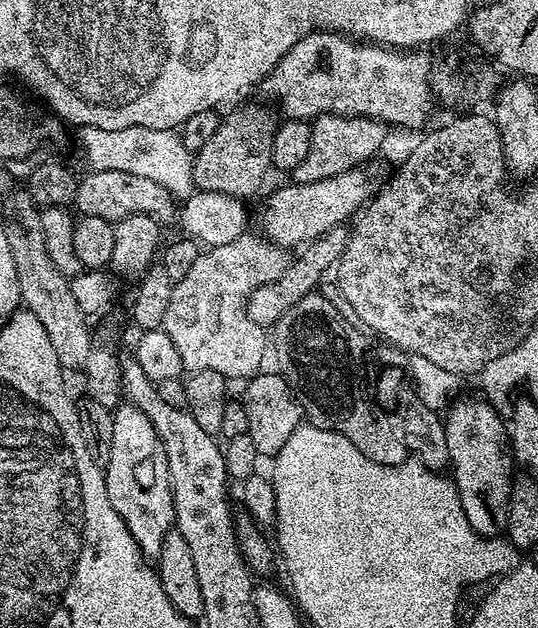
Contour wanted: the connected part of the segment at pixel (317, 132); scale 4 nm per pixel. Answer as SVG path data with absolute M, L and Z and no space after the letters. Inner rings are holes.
M318 115L311 123L311 148L293 172L294 182L312 183L325 181L325 177L337 177L337 173L363 167L366 159L371 159L379 151L379 146L387 139L388 124L380 119L370 119L360 115Z

